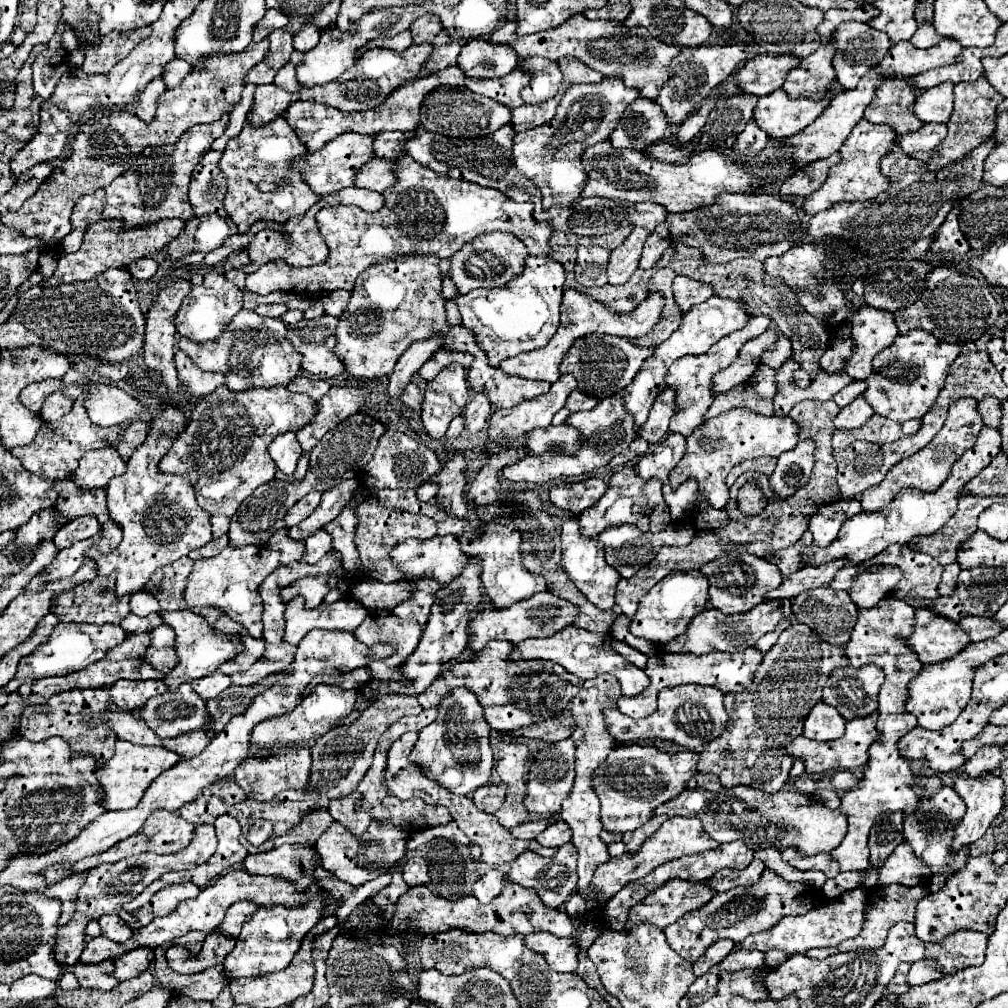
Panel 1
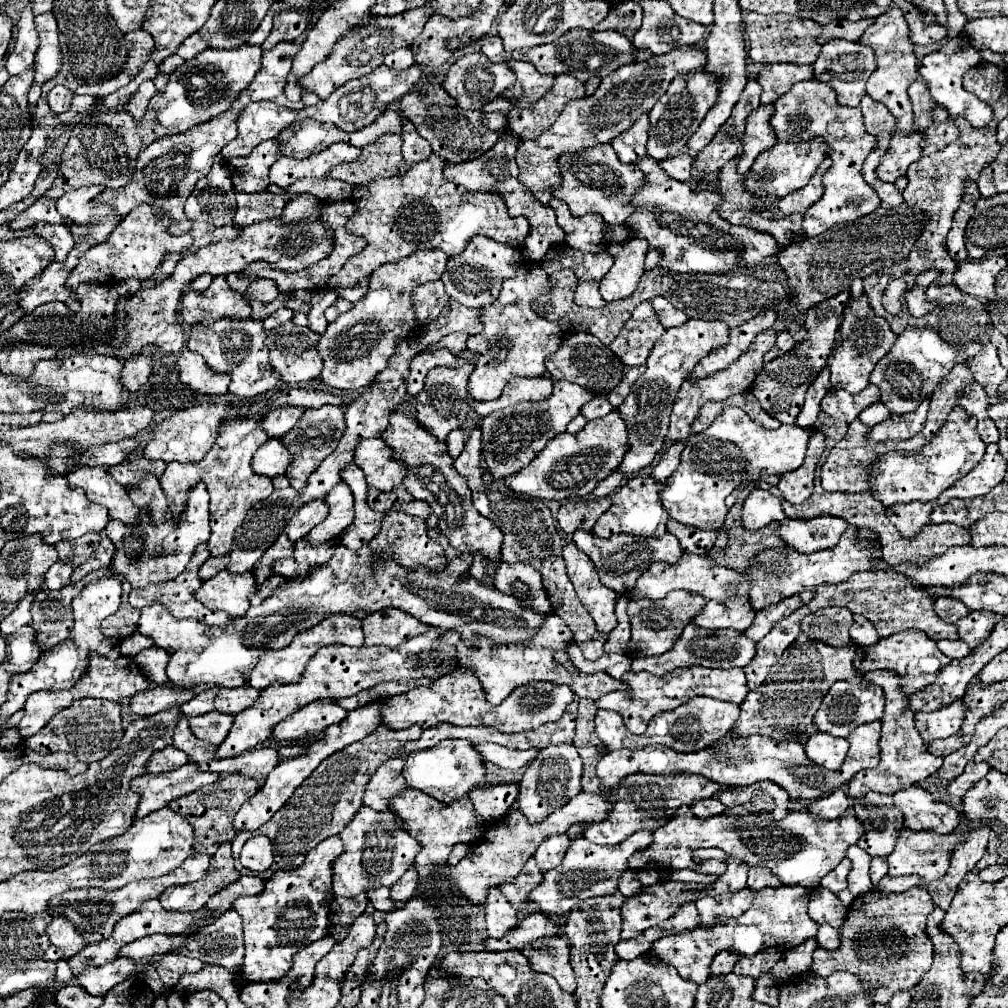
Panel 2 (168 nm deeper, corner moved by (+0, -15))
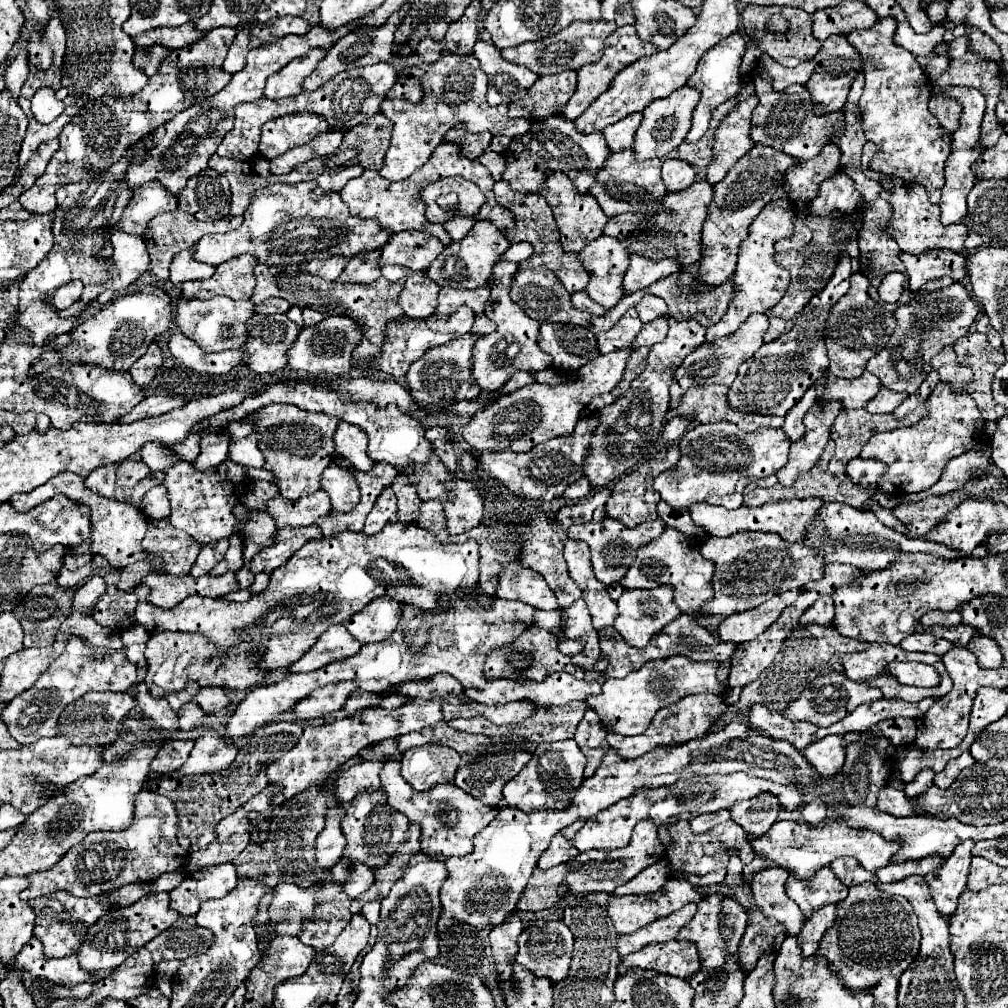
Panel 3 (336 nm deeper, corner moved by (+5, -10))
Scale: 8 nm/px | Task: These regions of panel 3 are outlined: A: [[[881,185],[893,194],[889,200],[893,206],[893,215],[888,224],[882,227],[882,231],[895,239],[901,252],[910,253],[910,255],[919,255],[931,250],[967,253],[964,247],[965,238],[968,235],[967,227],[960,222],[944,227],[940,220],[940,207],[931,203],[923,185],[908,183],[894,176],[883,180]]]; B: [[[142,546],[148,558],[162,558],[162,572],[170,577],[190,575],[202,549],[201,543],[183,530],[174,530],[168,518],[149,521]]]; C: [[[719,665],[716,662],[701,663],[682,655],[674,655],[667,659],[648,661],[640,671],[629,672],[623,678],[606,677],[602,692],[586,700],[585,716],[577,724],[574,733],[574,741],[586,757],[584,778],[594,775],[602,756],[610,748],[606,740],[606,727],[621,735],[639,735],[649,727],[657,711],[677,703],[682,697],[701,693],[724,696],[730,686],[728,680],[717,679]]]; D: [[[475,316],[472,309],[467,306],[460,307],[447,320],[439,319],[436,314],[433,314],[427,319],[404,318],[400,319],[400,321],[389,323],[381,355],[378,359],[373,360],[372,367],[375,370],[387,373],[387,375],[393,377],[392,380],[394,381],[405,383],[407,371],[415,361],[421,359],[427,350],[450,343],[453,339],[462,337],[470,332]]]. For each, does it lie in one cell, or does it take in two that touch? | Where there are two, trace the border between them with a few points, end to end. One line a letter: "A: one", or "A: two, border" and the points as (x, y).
A: one
B: one
C: two, border (586, 704), (596, 712), (599, 721), (605, 727)
D: one

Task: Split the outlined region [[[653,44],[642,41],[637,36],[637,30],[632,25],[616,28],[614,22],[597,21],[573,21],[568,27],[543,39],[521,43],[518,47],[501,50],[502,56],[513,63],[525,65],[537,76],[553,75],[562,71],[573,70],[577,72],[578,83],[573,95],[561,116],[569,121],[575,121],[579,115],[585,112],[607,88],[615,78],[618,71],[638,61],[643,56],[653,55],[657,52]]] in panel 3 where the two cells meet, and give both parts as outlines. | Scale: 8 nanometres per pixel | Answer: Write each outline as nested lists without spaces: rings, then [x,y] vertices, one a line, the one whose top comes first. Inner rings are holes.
[[[573,21],[568,27],[543,39],[521,43],[518,47],[501,50],[502,56],[513,63],[525,65],[537,76],[553,75],[562,71],[578,71],[583,65],[596,62],[602,57],[605,38],[615,31],[614,22]]]
[[[632,25],[615,28],[615,31],[605,38],[602,57],[596,62],[583,65],[577,72],[578,83],[573,95],[570,95],[569,101],[566,103],[564,109],[561,110],[561,116],[569,121],[575,121],[579,115],[585,112],[585,109],[589,107],[601,95],[607,88],[609,88],[610,82],[615,78],[618,71],[631,65],[631,63],[638,61],[643,56],[653,55],[657,52],[657,48],[653,44],[642,41],[637,36],[637,30]]]

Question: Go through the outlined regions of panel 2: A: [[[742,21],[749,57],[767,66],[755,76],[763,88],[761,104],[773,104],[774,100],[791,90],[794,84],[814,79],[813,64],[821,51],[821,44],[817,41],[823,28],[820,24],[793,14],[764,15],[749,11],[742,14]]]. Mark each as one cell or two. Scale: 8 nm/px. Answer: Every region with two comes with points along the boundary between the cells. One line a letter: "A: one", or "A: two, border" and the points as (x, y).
A: two, border (766, 65), (774, 62), (812, 65)

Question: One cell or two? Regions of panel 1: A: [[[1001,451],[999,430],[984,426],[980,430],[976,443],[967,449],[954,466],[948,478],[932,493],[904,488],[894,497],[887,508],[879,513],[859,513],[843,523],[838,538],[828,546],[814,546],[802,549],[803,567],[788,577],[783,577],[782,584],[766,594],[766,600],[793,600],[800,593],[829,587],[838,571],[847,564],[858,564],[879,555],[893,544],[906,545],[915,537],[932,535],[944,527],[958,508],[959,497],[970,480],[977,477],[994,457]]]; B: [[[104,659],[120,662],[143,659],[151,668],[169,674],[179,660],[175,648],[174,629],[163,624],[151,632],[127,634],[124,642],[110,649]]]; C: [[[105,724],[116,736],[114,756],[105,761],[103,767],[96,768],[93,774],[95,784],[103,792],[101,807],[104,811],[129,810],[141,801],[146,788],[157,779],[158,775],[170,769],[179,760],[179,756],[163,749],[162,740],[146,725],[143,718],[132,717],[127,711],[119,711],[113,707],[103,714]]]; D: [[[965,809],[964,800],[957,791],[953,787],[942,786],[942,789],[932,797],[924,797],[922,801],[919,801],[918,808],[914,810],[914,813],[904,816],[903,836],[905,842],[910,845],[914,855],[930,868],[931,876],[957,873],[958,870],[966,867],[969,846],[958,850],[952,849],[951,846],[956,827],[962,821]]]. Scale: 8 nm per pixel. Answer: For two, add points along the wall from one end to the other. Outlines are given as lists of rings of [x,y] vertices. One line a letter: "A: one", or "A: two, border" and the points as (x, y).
A: two, border (849, 563), (843, 557), (838, 557), (822, 564), (803, 564)
B: two, border (150, 632), (150, 640), (143, 658)
C: two, border (117, 740), (128, 740), (136, 744), (160, 746)
D: one

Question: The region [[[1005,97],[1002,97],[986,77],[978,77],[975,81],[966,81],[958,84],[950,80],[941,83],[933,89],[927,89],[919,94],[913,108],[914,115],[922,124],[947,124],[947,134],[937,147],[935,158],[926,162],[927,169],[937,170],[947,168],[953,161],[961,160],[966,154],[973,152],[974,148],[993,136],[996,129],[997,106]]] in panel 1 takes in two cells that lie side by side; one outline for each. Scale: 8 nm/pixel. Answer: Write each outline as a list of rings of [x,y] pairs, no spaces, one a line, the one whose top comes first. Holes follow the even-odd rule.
[[[978,77],[975,81],[966,81],[954,84],[954,110],[947,123],[947,134],[937,147],[935,158],[926,162],[927,169],[937,170],[947,168],[953,161],[961,160],[966,154],[973,152],[974,148],[993,136],[996,129],[997,106],[1005,99],[996,91],[986,77]]]
[[[948,80],[917,96],[913,112],[922,124],[950,121],[954,110],[954,84]]]

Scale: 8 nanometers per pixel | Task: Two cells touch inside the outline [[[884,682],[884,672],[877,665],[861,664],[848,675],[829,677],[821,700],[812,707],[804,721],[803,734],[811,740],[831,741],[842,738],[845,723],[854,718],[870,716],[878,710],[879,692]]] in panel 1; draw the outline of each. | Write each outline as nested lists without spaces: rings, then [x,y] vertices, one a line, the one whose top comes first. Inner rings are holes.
[[[861,664],[848,675],[829,677],[821,701],[835,707],[845,721],[870,716],[878,710],[884,672],[877,665]]]
[[[820,700],[806,716],[803,734],[811,740],[838,740],[844,735],[845,723],[847,721],[840,716],[835,707]]]

